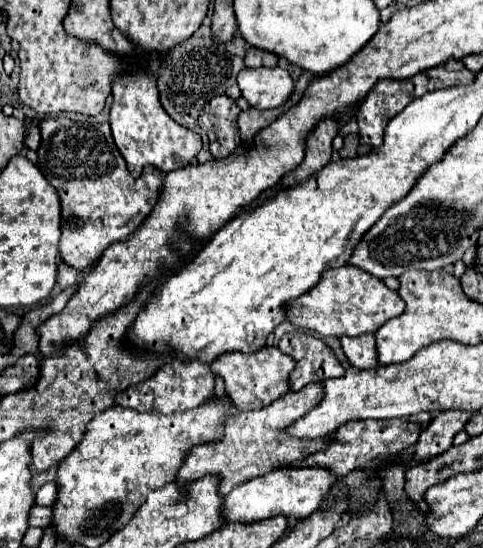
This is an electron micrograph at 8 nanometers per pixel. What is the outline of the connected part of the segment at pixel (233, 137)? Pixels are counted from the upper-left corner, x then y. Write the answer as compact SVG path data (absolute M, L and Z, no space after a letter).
M227 95L211 99L201 111L199 125L209 137L209 151L215 159L227 157L239 145L239 127L235 127L239 111L239 105Z

